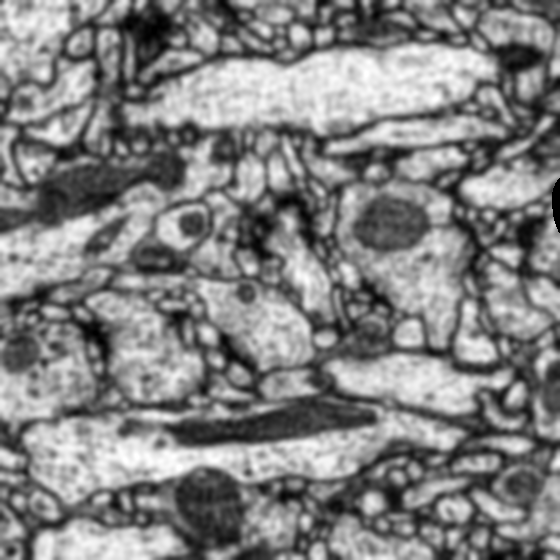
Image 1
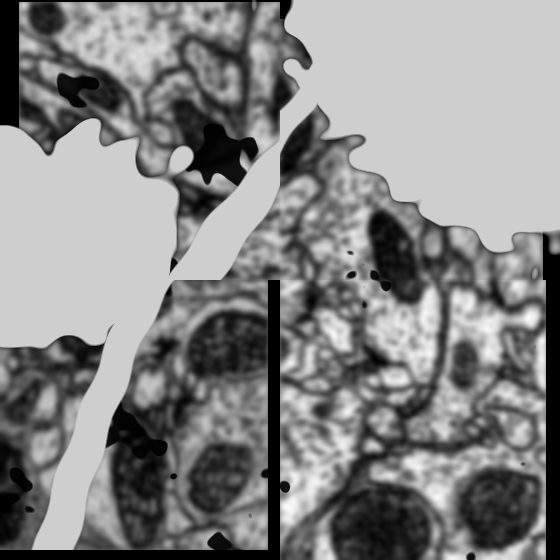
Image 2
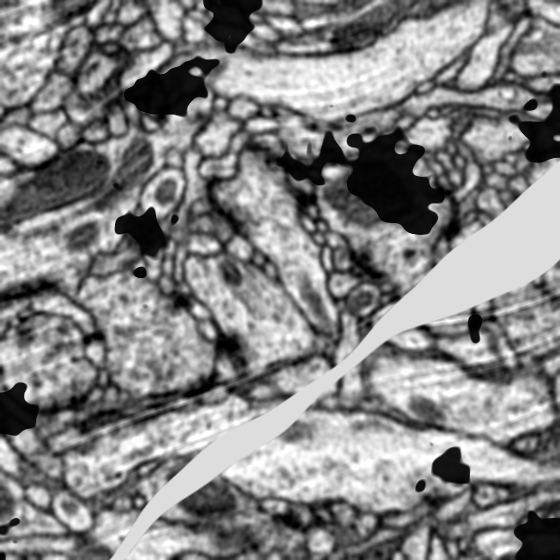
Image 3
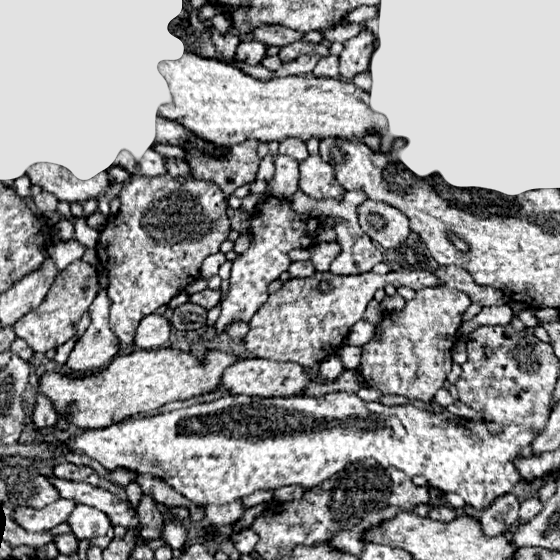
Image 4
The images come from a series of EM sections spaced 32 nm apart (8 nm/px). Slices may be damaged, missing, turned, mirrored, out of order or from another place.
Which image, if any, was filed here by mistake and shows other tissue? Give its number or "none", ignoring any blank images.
2

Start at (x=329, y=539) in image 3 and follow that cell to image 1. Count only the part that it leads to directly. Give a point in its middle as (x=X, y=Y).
(x=307, y=523)

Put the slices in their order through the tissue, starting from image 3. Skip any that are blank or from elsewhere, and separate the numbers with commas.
3, 4, 1

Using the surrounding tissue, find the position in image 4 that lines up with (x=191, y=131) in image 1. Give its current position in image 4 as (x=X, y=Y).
(x=371, y=143)

